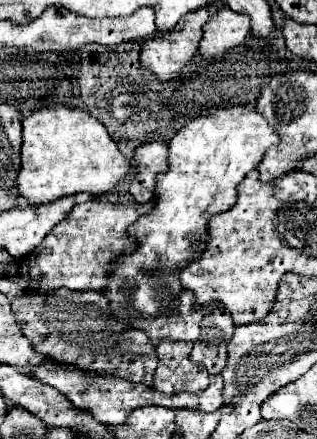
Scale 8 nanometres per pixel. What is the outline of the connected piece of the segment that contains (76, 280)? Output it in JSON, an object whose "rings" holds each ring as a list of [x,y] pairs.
{"rings":[[[85,201],[75,205],[69,215],[51,229],[47,239],[33,253],[39,259],[37,266],[45,270],[45,281],[39,284],[39,292],[47,294],[60,287],[71,291],[103,291],[105,275],[109,273],[109,263],[115,261],[125,251],[133,251],[135,243],[127,237],[127,227],[141,215],[151,211],[151,203],[139,205],[111,205],[109,201]]]}

